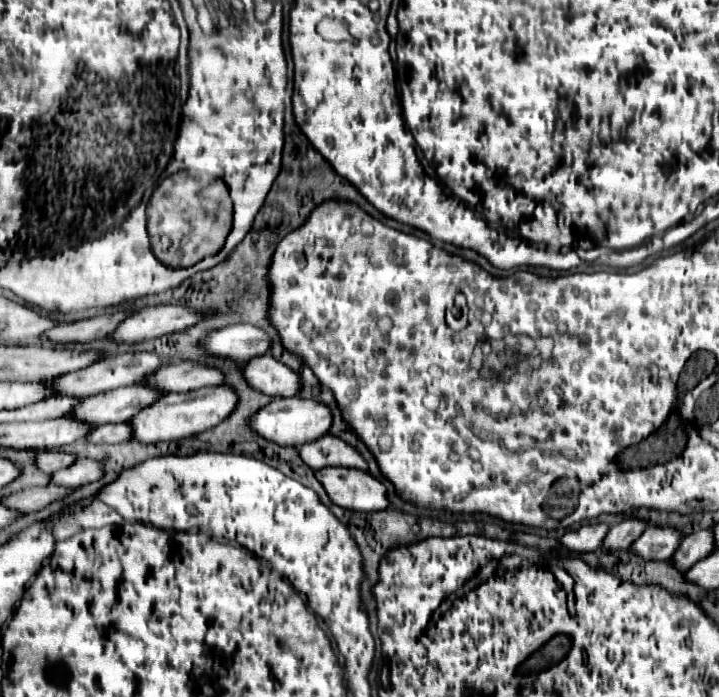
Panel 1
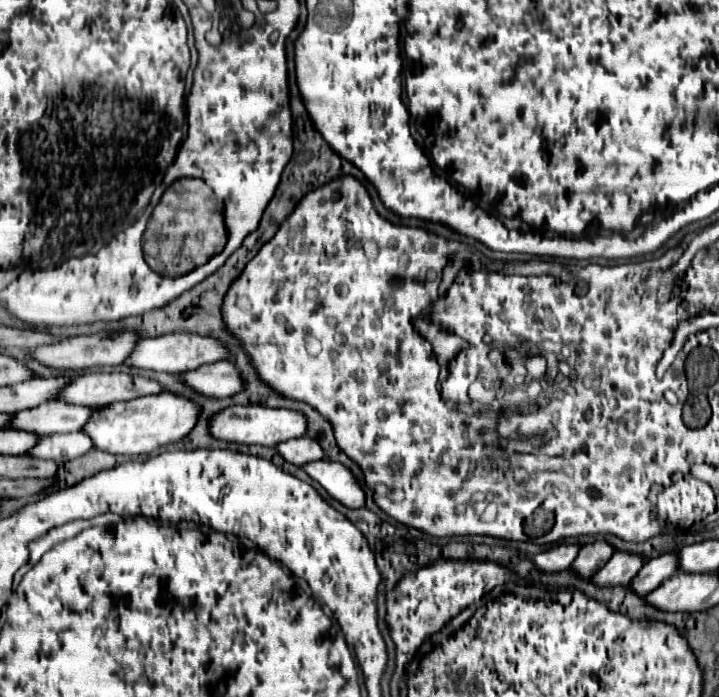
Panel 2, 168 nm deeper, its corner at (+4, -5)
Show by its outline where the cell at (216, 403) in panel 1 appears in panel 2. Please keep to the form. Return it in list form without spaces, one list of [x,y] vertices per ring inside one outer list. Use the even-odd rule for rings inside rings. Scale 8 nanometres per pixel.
[[[157,393],[143,395],[131,401],[115,401],[103,407],[95,407],[87,425],[83,425],[83,433],[89,435],[93,447],[105,453],[115,455],[147,455],[157,447],[171,445],[195,427],[199,417],[199,405],[193,401],[173,395],[173,393]]]

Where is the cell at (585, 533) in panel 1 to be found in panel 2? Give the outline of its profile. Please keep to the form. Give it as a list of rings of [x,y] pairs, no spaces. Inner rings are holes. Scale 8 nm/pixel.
[[[557,545],[543,553],[537,553],[531,557],[531,563],[541,573],[561,573],[571,567],[571,561],[575,561],[579,547],[577,545]]]

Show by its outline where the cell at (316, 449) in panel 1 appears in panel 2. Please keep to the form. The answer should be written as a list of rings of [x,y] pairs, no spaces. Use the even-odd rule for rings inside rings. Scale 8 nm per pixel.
[[[297,437],[297,439],[283,441],[277,445],[277,451],[285,461],[289,461],[297,467],[301,467],[307,461],[317,461],[317,459],[325,457],[321,445],[317,441],[311,441],[309,437]]]

